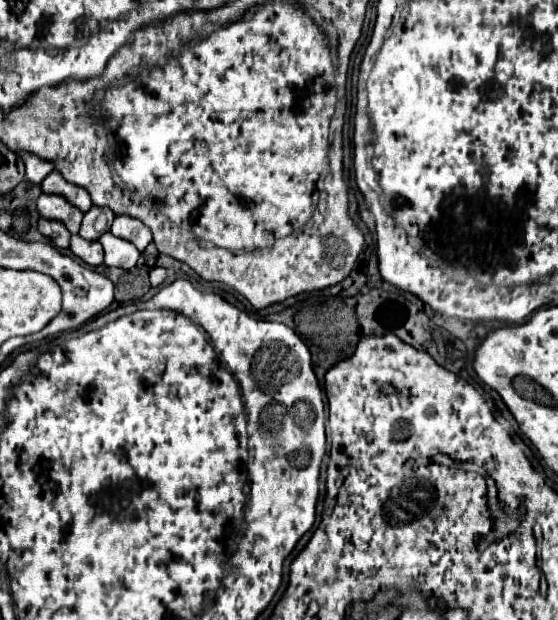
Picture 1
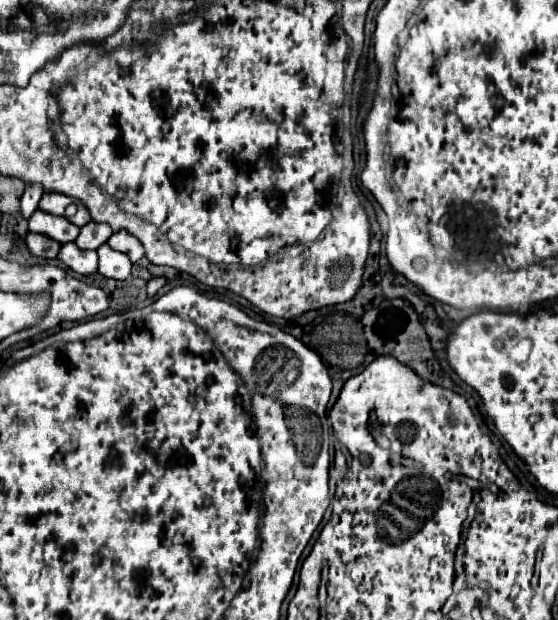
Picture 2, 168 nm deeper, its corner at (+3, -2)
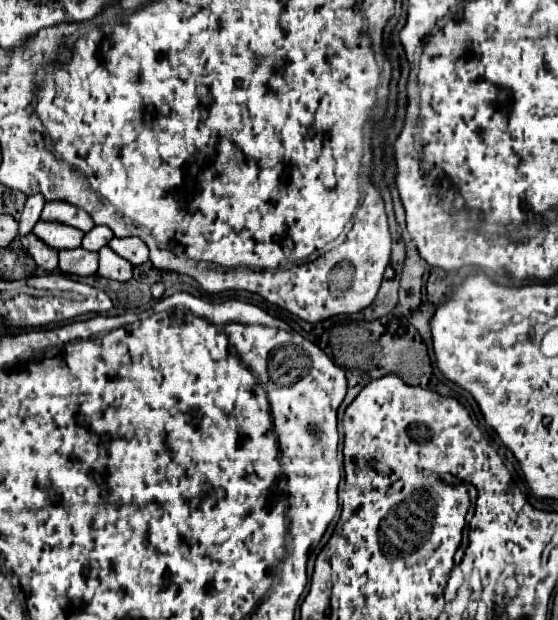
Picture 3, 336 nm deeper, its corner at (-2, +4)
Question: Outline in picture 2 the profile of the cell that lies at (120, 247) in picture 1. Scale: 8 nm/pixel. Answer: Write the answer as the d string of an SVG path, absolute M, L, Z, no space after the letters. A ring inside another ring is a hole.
M102 244L96 252L100 256L98 272L102 276L116 280L126 280L130 276L132 262L128 260L128 256L124 256L124 252L114 252L112 248L108 248L108 244Z

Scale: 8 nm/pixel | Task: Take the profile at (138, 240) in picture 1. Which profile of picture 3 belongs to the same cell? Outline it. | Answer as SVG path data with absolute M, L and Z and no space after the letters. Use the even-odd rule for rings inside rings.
M113 238L109 248L113 248L113 252L125 258L131 266L141 266L149 260L149 250L141 238Z

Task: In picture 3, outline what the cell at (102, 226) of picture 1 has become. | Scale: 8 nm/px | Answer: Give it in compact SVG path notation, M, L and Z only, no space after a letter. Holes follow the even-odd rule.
M95 226L91 232L87 232L85 234L85 238L83 238L83 248L85 250L91 250L91 252L99 252L103 246L107 246L109 244L109 240L113 238L113 232L109 230L109 228L105 228L105 226Z

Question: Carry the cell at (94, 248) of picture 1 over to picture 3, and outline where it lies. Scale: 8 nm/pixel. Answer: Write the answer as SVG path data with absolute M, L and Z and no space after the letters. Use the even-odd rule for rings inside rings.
M73 248L73 250L59 252L59 270L63 274L93 276L97 272L97 262L99 262L97 252L89 252L85 248Z

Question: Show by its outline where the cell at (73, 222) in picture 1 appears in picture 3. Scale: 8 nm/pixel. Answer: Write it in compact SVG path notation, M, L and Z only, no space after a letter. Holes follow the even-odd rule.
M39 220L37 226L33 228L33 234L37 238L41 238L47 246L55 248L55 250L71 250L71 248L79 248L81 240L83 240L83 232L73 228L73 226L65 226L65 224L55 224L55 222L43 222Z

